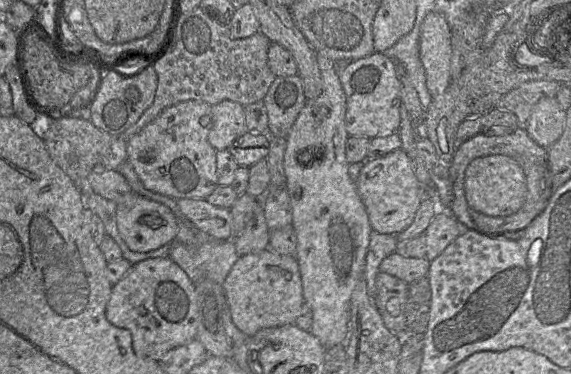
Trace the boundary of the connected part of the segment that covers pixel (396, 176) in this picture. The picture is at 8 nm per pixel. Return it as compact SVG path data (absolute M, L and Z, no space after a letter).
M402 148L378 159L367 159L356 180L356 188L366 208L372 230L381 234L397 235L405 230L413 222L423 199L422 185Z

